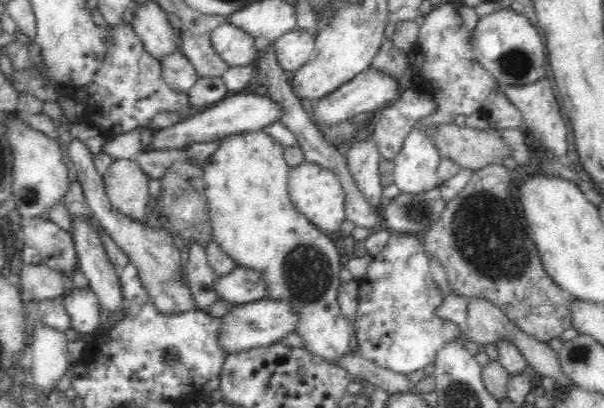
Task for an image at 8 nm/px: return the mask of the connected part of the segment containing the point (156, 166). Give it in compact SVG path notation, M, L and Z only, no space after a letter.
M143 148L135 155L135 159L145 174L149 176L149 179L157 179L164 175L166 167L171 167L171 165L177 163L177 161L188 160L188 157L183 148Z

